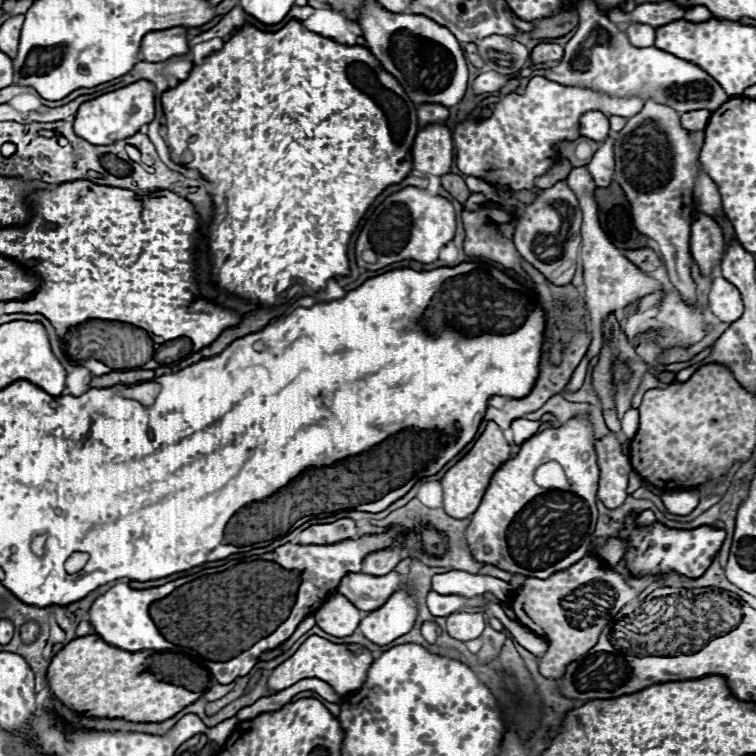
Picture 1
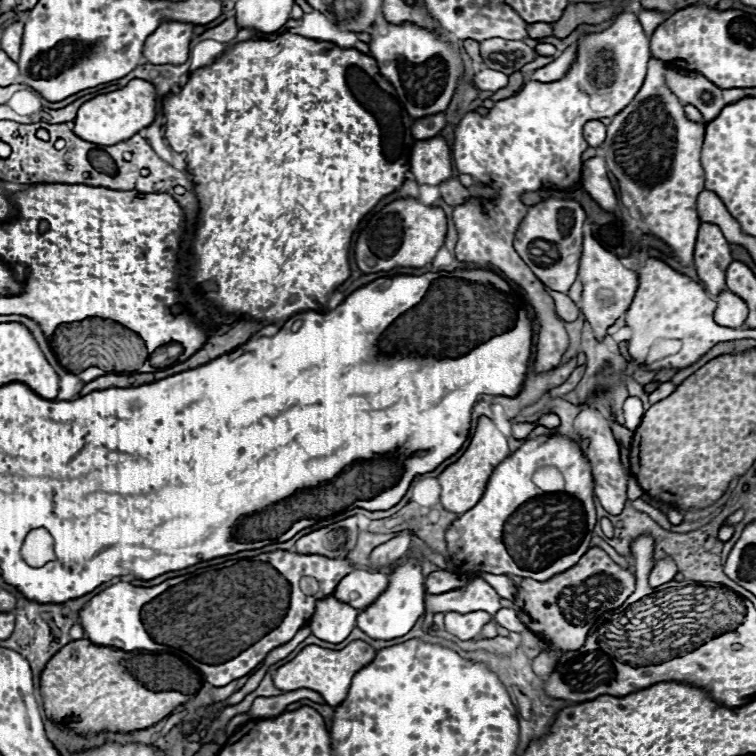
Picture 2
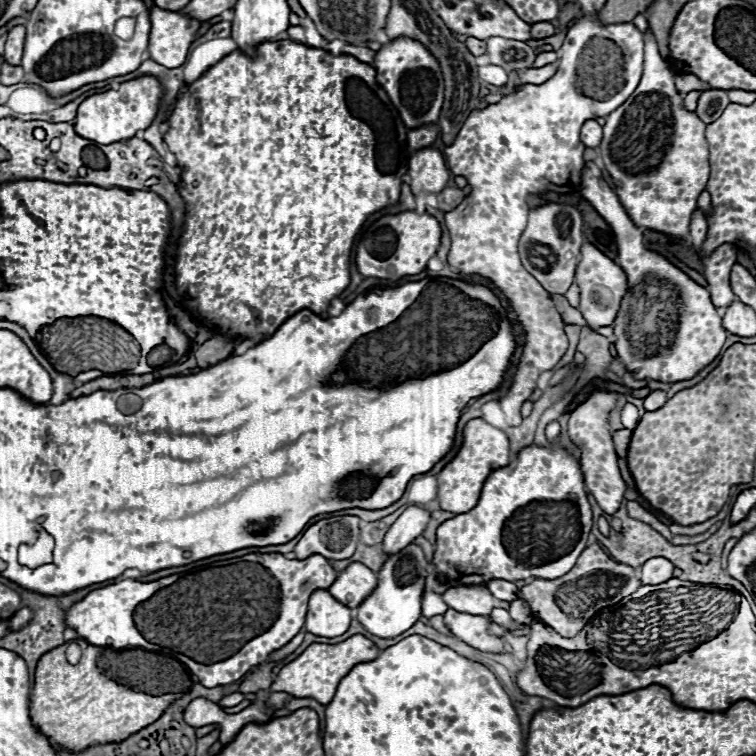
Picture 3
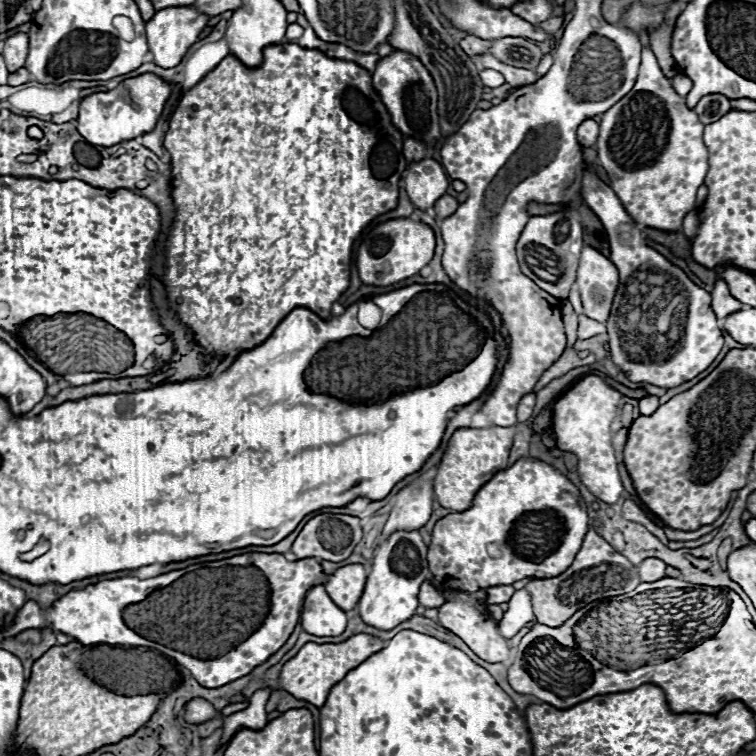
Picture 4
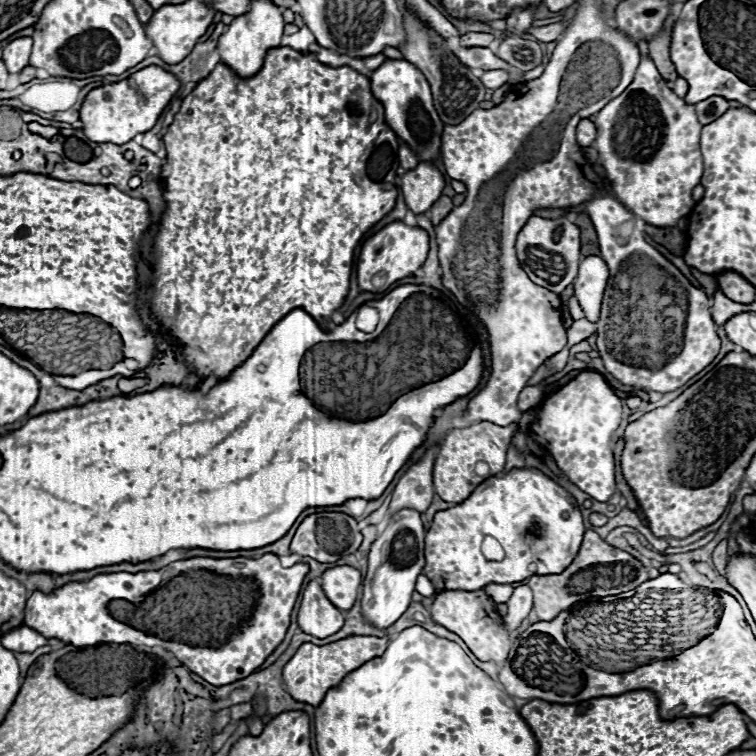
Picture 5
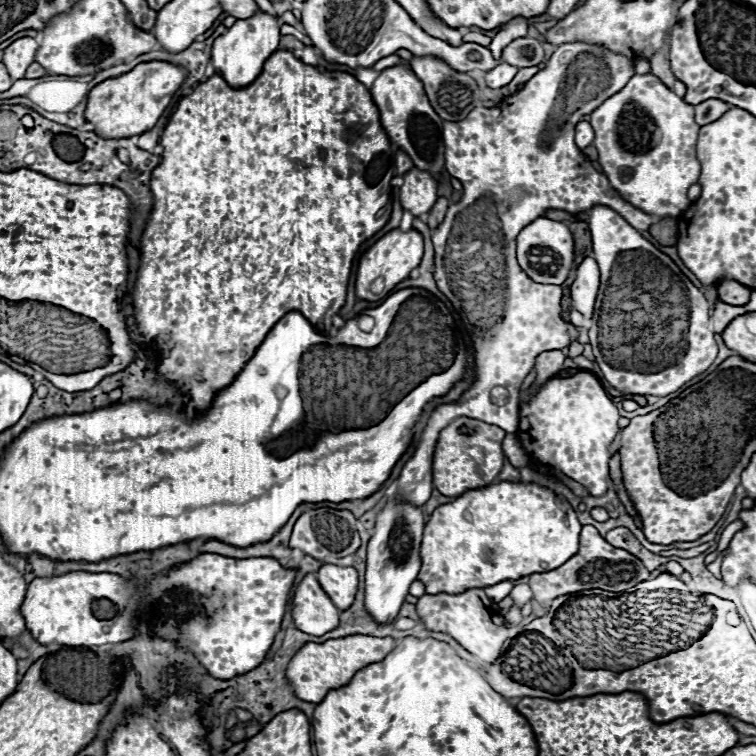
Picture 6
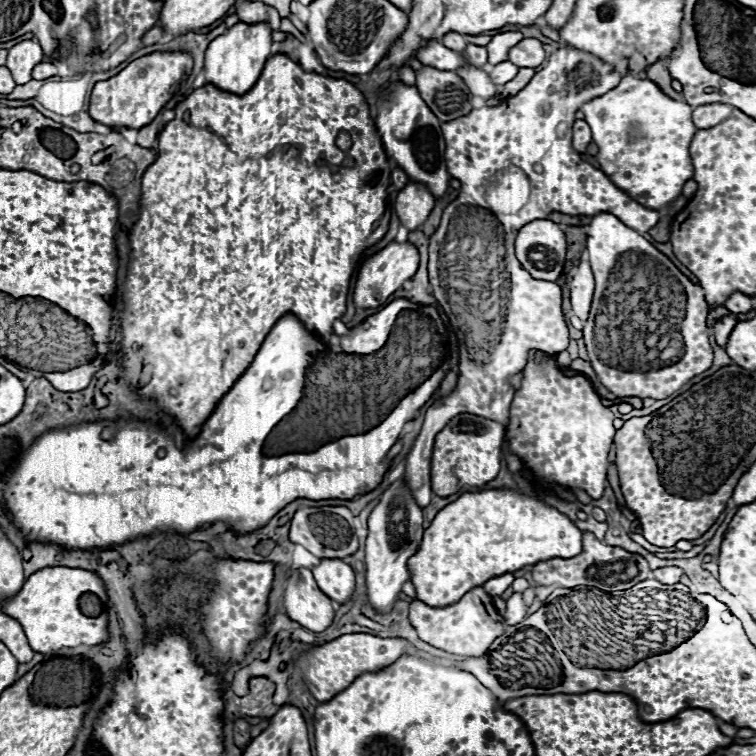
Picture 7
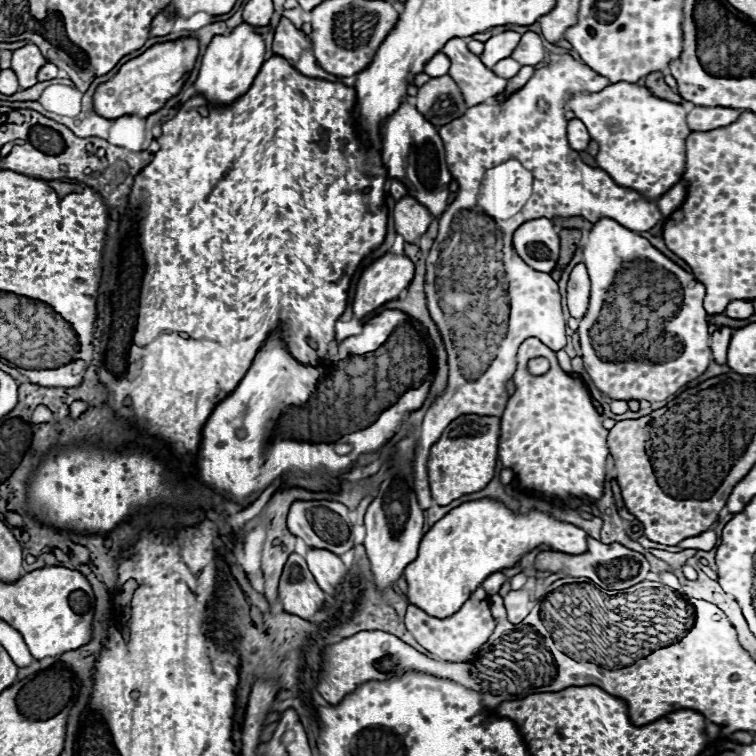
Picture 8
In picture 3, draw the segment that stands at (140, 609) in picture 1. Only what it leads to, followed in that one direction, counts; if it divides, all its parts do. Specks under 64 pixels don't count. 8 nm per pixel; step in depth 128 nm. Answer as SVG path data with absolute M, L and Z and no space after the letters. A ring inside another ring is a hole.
M278 552L256 554L256 562L264 564L264 568L268 568L272 572L272 576L276 576L276 580L280 580L280 620L276 620L276 624L272 624L272 628L268 632L264 632L264 636L256 636L256 640L250 640L248 644L244 644L244 648L240 648L240 652L236 652L236 656L232 656L232 660L223 660L212 666L208 664L208 668L204 668L204 664L198 664L182 654L173 653L172 655L185 664L193 674L196 674L198 680L202 682L202 686L206 686L206 688L216 688L216 686L224 686L224 684L232 684L232 682L240 680L248 670L266 662L272 652L276 652L284 644L288 644L300 632L300 628L304 624L310 594L314 590L328 590L332 586L332 582L336 580L336 570L328 564L328 560L324 556L318 556L318 554L308 556L304 560L288 560ZM172 574L166 578L154 580L154 582L122 580L120 584L110 584L110 586L92 590L80 602L74 602L66 610L64 622L68 628L74 628L82 640L86 640L88 644L94 644L94 646L112 646L112 648L128 648L128 650L144 648L155 652L164 652L164 648L158 648L158 646L146 642L144 636L140 636L140 632L132 624L132 608L136 608L136 604L148 600L148 596L154 596L160 588L174 584L178 578L180 578L178 574Z

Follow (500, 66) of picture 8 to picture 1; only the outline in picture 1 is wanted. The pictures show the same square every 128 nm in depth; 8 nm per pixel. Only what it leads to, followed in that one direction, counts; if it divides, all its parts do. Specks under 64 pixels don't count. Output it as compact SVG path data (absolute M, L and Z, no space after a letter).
M484 72L484 74L480 74L480 76L472 82L472 88L474 88L476 94L498 92L506 82L508 82L508 76L502 76L502 74L498 74L498 72Z

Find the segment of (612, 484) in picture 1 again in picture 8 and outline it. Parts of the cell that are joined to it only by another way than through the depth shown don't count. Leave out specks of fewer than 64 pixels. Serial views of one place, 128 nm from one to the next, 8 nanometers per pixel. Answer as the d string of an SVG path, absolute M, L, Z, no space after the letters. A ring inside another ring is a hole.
M536 338L524 340L518 348L518 366L512 376L516 392L508 398L500 418L498 458L514 470L520 486L544 496L570 498L588 496L598 500L604 490L608 430L602 426L604 416L592 406L592 398L582 380L566 374L546 344ZM530 358L548 358L550 370L544 376L532 376L526 370Z

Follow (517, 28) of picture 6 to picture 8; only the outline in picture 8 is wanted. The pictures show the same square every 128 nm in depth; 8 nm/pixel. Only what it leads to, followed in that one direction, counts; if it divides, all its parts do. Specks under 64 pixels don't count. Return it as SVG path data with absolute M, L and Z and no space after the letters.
M502 32L498 36L492 36L490 40L484 42L484 52L482 52L480 60L488 68L494 68L494 64L498 64L500 60L508 58L514 52L518 42L520 42L520 34L518 32Z

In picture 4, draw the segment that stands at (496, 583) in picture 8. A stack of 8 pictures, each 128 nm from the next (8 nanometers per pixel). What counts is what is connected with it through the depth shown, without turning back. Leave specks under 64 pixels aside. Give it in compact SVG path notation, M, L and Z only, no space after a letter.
M492 586L486 590L486 594L488 594L488 598L486 598L488 604L502 604L512 598L514 588L512 586Z

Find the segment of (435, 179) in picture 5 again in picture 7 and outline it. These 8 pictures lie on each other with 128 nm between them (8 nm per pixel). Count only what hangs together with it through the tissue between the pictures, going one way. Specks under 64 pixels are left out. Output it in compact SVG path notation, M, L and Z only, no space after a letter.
M408 182L396 198L396 214L400 218L400 224L406 226L410 232L418 230L432 212L434 202L434 196L424 184Z

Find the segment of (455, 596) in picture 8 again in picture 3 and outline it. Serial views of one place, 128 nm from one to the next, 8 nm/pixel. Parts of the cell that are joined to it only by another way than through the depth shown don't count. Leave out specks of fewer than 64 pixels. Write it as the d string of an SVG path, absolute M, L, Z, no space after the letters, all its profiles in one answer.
M528 446L520 450L518 458L498 468L484 482L480 500L472 512L458 514L446 522L442 522L436 530L436 552L432 564L436 572L450 584L458 586L458 582L466 582L466 576L480 576L484 582L488 580L524 580L528 576L554 580L568 572L580 552L586 548L588 534L592 528L592 508L588 502L588 494L584 490L584 476L580 464L566 452L558 450L558 446Z

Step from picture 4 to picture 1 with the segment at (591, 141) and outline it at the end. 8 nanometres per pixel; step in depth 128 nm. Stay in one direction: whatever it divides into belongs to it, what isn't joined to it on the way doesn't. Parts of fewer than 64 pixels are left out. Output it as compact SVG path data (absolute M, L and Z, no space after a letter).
M586 112L580 118L580 136L594 142L604 142L608 138L608 132L610 124L602 112Z

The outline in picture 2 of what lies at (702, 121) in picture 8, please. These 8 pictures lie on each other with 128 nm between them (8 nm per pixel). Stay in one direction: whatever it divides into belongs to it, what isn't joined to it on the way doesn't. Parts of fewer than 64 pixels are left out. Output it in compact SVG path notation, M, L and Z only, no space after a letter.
M670 70L666 82L682 104L694 104L700 110L704 122L714 120L720 114L720 108L726 106L722 90L698 72Z

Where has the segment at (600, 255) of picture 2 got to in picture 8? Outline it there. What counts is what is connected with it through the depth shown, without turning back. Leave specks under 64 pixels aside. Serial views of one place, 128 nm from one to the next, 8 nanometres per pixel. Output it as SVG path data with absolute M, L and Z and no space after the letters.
M578 262L574 270L570 272L568 278L568 290L566 290L566 300L568 300L568 310L574 318L582 318L588 308L588 298L590 298L590 280L584 262Z

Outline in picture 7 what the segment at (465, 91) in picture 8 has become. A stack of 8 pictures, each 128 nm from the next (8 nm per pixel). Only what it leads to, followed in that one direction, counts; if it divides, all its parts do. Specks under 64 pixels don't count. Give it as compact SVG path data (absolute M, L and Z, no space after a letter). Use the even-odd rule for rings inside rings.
M456 32L446 34L446 36L442 38L442 44L444 44L446 48L452 48L454 52L464 52L464 48L466 48L464 36L462 36L462 34L456 34ZM462 66L456 70L456 74L468 84L470 92L474 96L480 96L484 100L492 98L496 92L498 92L498 86L492 84L488 72L484 72L482 68L476 68L476 66Z

